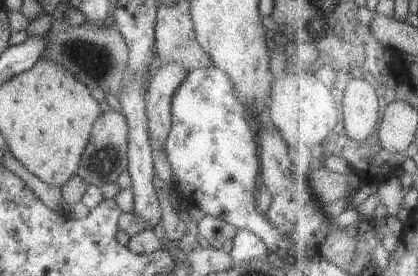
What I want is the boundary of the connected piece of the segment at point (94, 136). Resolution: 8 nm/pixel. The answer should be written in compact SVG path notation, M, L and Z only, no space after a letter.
M108 108L107 111L100 111L91 126L87 145L81 154L79 167L75 172L87 185L101 186L101 184L115 184L118 176L127 170L127 122L121 112Z

